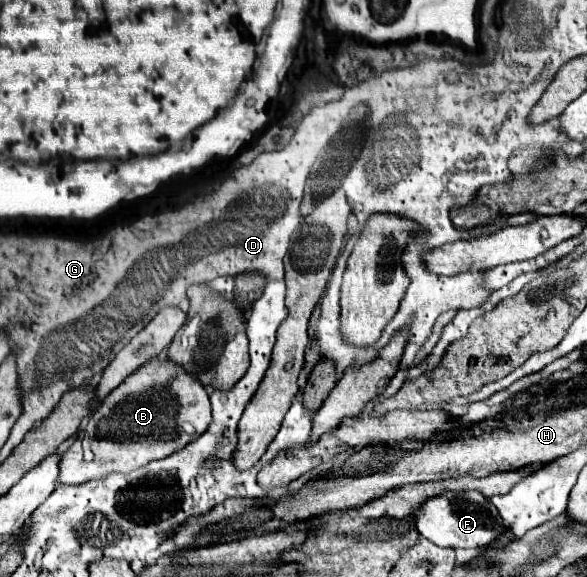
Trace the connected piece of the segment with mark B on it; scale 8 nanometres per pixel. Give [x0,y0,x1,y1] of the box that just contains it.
[58,354,212,484]

